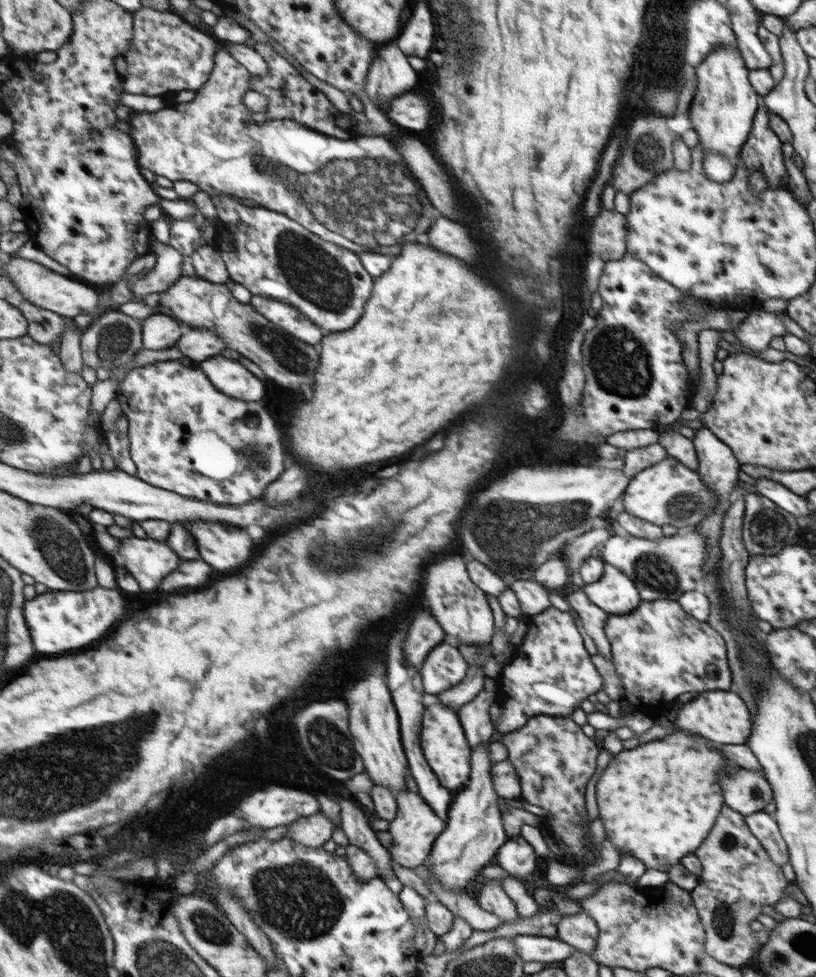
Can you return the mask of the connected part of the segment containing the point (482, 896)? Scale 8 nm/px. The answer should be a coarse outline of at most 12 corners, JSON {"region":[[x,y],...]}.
{"region":[[501,881],[482,882],[478,906],[500,917],[500,924],[518,917],[514,901]]}

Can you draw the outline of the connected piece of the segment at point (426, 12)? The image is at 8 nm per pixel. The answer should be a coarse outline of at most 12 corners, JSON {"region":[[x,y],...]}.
{"region":[[418,4],[394,44],[425,59],[434,46],[434,18]]}

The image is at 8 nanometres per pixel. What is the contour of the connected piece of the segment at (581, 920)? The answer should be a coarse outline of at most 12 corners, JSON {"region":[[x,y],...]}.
{"region":[[581,907],[564,915],[556,938],[588,954],[599,928]]}

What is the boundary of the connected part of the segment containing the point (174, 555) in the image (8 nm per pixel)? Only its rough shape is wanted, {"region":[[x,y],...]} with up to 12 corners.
{"region":[[126,538],[123,564],[146,592],[180,568],[166,542]]}

